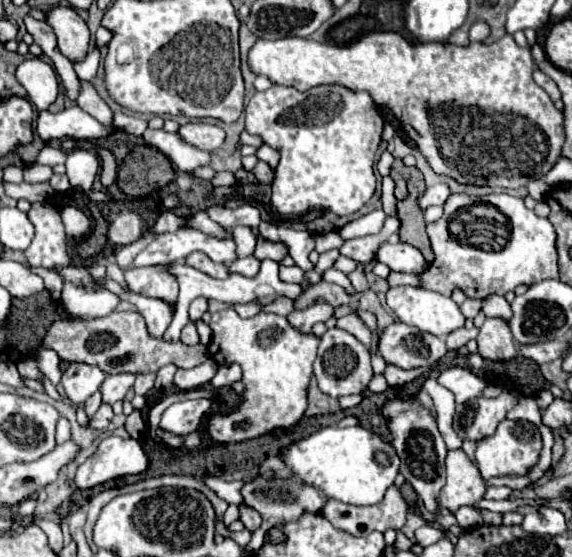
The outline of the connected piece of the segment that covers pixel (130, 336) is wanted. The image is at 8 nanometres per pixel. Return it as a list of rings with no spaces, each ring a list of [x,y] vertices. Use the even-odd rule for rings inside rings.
[[[112,312],[104,318],[90,322],[82,320],[56,320],[48,328],[44,340],[46,346],[58,352],[66,362],[84,362],[98,366],[106,374],[148,374],[158,372],[166,364],[176,364],[178,368],[194,368],[206,362],[206,346],[186,346],[184,342],[164,342],[162,338],[152,338],[146,332],[146,322],[138,312]]]

